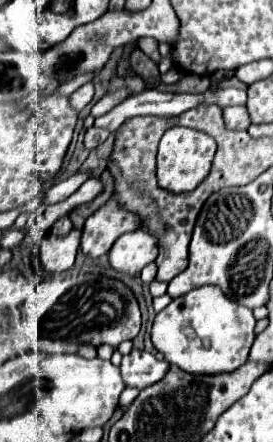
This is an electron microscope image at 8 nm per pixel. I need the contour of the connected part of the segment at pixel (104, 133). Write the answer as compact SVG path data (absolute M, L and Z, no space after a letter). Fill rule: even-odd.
M91 127L85 133L85 147L87 149L95 149L99 143L103 143L109 137L107 129L99 129L99 127Z

